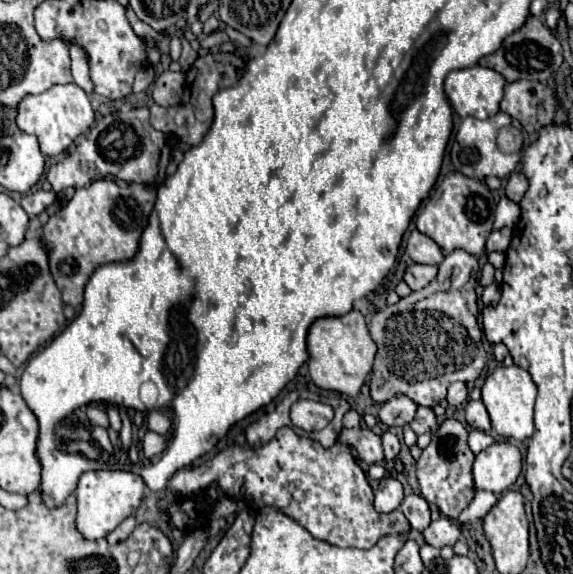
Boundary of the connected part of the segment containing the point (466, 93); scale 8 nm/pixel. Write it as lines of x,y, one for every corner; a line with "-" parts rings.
472,66
450,72
444,86
452,108
462,118
474,116
484,120
500,110
506,78
492,68

